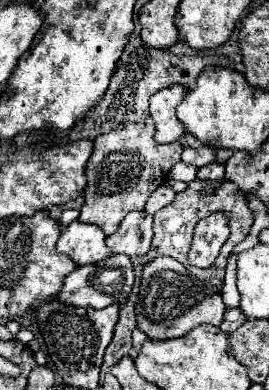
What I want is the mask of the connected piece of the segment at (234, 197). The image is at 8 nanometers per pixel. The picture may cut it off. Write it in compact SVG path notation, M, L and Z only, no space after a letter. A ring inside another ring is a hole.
M198 178L192 180L184 192L176 194L176 198L174 198L174 202L172 202L170 206L158 210L158 212L154 214L154 240L152 240L152 248L150 248L150 252L148 252L146 256L142 256L142 258L132 258L134 270L136 270L136 284L134 284L132 292L134 292L134 294L138 292L144 264L148 264L150 260L154 260L154 258L158 258L158 256L172 256L174 260L182 262L188 270L192 270L192 272L206 284L206 288L210 288L210 292L222 292L226 259L230 256L233 248L248 236L250 226L252 226L252 214L250 214L250 210L248 210L246 196L244 196L244 192L242 192L236 184L232 184L230 180L222 180L222 182L206 182L206 180L198 180ZM210 212L226 212L226 214L229 214L231 233L222 246L214 267L204 268L204 270L202 270L202 268L194 268L194 266L188 262L188 250L190 250L190 244L192 244L194 226L198 224L198 220L202 220L202 218L208 216Z

